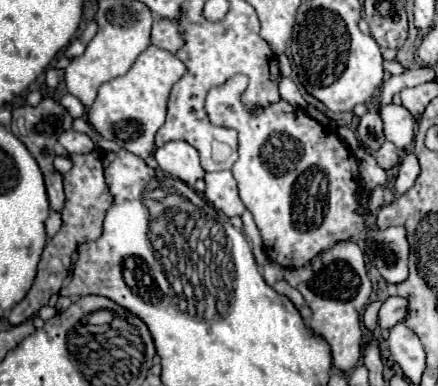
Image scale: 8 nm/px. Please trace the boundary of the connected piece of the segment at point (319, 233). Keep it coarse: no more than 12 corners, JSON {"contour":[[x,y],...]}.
{"contour":[[236,75],[206,97],[266,255],[304,267],[356,241],[358,163],[286,101],[250,115]]}

